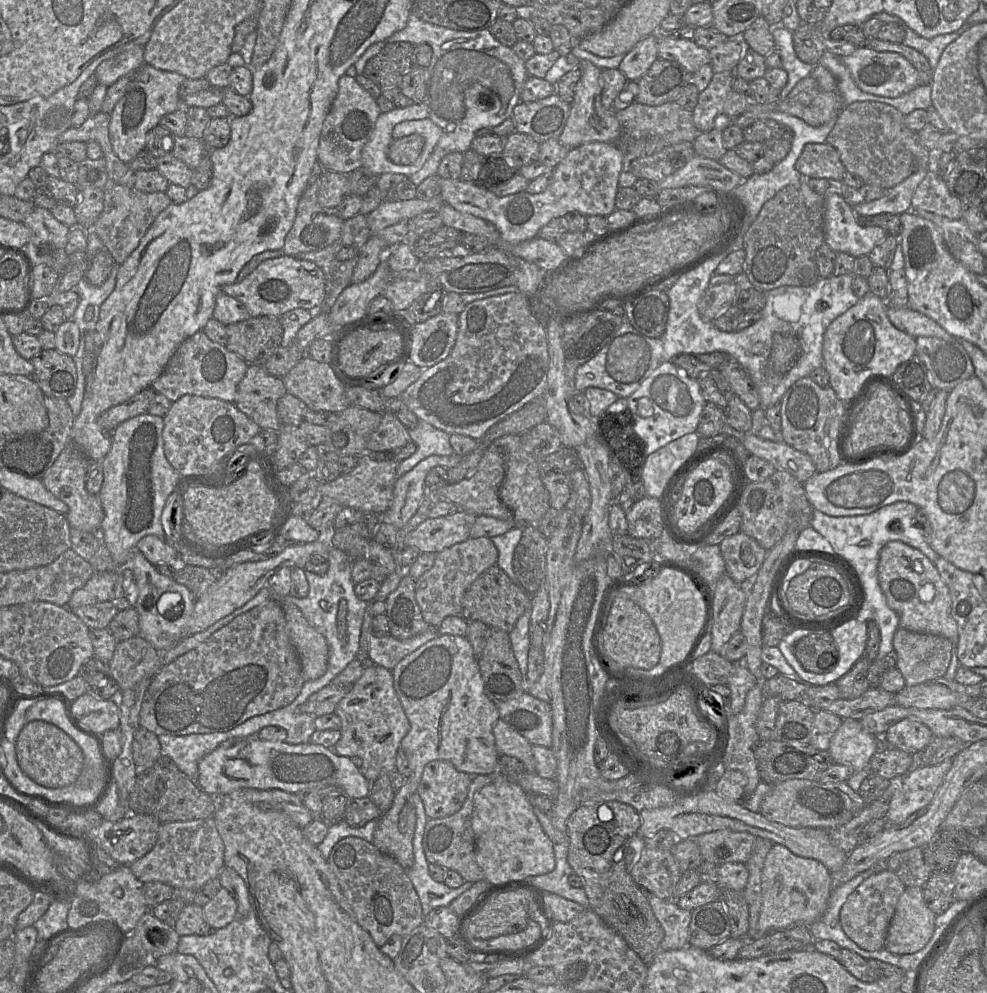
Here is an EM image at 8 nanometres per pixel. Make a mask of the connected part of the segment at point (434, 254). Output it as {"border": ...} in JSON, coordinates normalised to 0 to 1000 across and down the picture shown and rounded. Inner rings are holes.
{"border":[[[448,227],[426,237],[419,245],[418,255],[426,263],[443,260],[448,253],[466,247],[469,237],[469,234],[461,230]]]}

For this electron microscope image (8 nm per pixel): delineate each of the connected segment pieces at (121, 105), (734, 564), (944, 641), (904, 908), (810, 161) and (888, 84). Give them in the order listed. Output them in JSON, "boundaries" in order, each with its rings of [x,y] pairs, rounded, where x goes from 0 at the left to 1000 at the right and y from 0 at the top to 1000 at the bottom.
{"boundaries":[[[[148,63],[128,77],[132,81],[127,94],[111,114],[110,139],[117,156],[130,165],[147,150],[149,134],[161,125],[165,117],[183,108],[180,92],[188,78]]],[[[749,535],[728,548],[735,576],[748,588],[758,588],[770,573],[777,554],[762,541]]],[[[911,631],[906,637],[904,649],[909,659],[908,673],[915,680],[918,691],[954,683],[960,675],[965,662],[965,647],[957,641]]],[[[918,893],[899,937],[896,955],[909,962],[925,961],[943,946],[948,921],[939,912],[935,893]]],[[[838,143],[818,144],[805,164],[805,170],[816,180],[853,182],[857,174],[849,152]]],[[[880,47],[868,48],[862,55],[852,59],[867,87],[880,95],[908,99],[933,86],[931,73],[918,58],[907,52],[889,52]]]]}

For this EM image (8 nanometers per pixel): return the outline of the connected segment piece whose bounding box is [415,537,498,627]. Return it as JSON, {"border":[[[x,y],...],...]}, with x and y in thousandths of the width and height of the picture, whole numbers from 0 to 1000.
{"border":[[[475,542],[442,558],[439,570],[420,584],[420,602],[429,623],[444,631],[454,620],[468,620],[468,603],[472,594],[495,571],[503,569],[505,554],[497,542]]]}

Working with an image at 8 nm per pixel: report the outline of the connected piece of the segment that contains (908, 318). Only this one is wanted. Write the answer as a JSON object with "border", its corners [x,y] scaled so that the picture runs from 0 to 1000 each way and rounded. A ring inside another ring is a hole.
{"border":[[[920,308],[915,310],[900,309],[898,316],[903,325],[912,333],[926,339],[949,339],[960,344],[972,344],[959,335],[950,325],[936,316],[924,312]]]}

